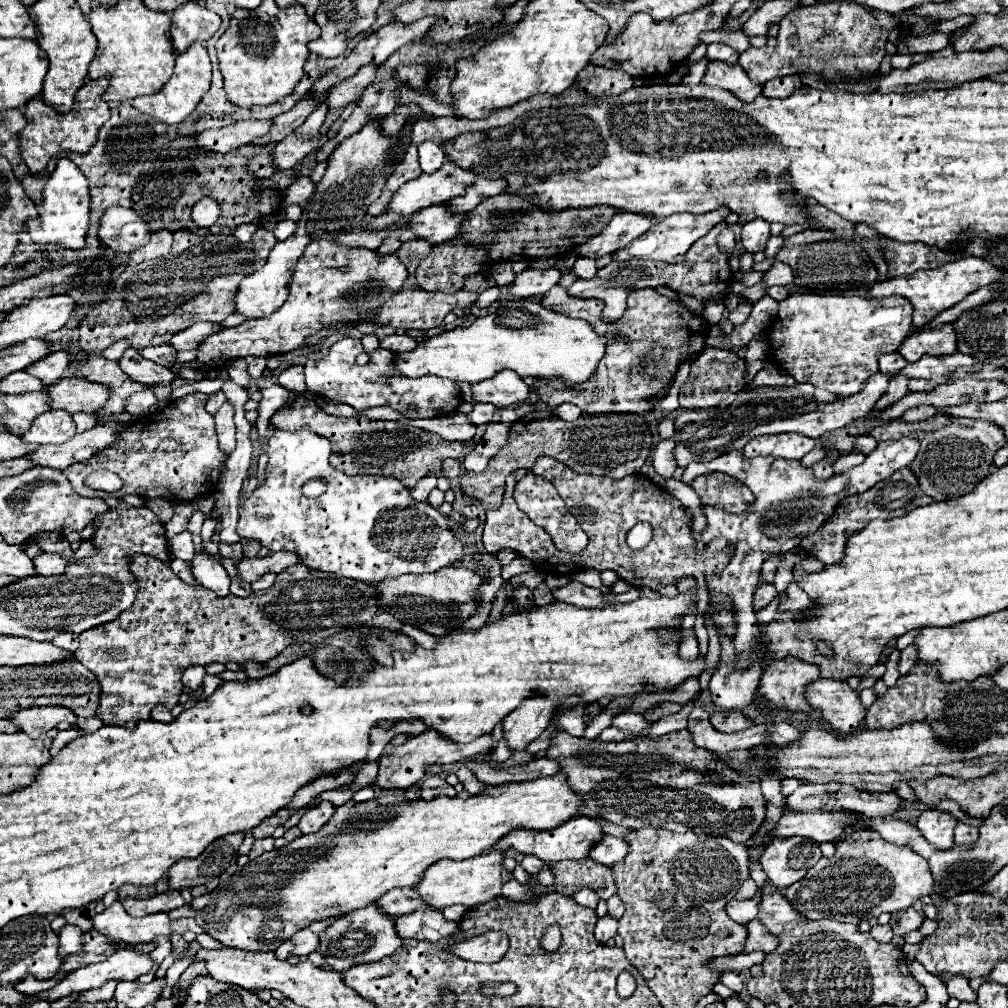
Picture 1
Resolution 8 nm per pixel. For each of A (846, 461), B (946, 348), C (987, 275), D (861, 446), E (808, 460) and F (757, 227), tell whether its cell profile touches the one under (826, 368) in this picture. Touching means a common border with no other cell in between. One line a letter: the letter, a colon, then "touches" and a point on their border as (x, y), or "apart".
A: apart
B: touches (903, 339)
C: touches (901, 298)
D: apart
E: apart
F: apart

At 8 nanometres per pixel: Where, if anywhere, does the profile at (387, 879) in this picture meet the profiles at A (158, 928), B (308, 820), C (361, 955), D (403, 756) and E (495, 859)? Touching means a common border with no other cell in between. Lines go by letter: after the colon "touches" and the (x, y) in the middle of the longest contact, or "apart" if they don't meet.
A: touches (196, 922)
B: touches (321, 827)
C: touches (353, 910)
D: touches (392, 790)
E: touches (450, 859)

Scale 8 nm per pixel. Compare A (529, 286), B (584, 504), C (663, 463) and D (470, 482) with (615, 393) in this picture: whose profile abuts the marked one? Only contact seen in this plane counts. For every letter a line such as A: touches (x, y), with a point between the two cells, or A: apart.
A: touches (548, 290)
B: apart
C: apart
D: touches (625, 413)

